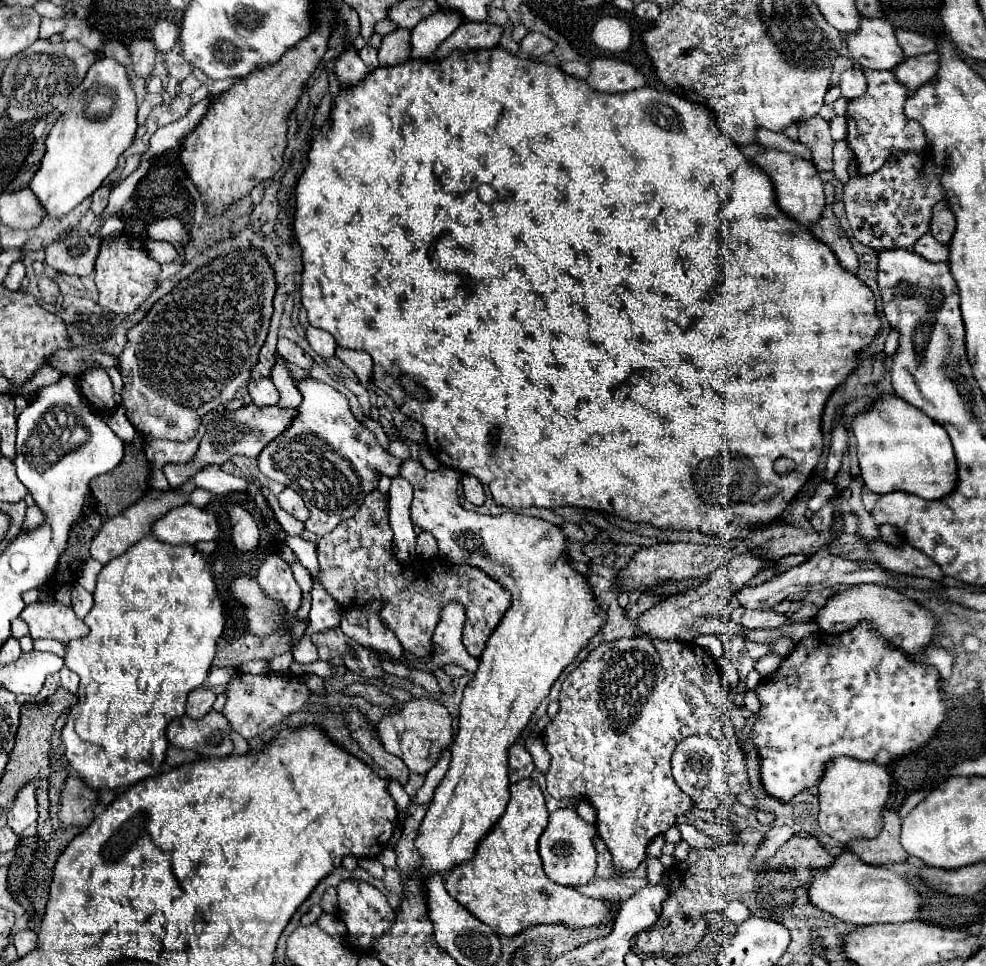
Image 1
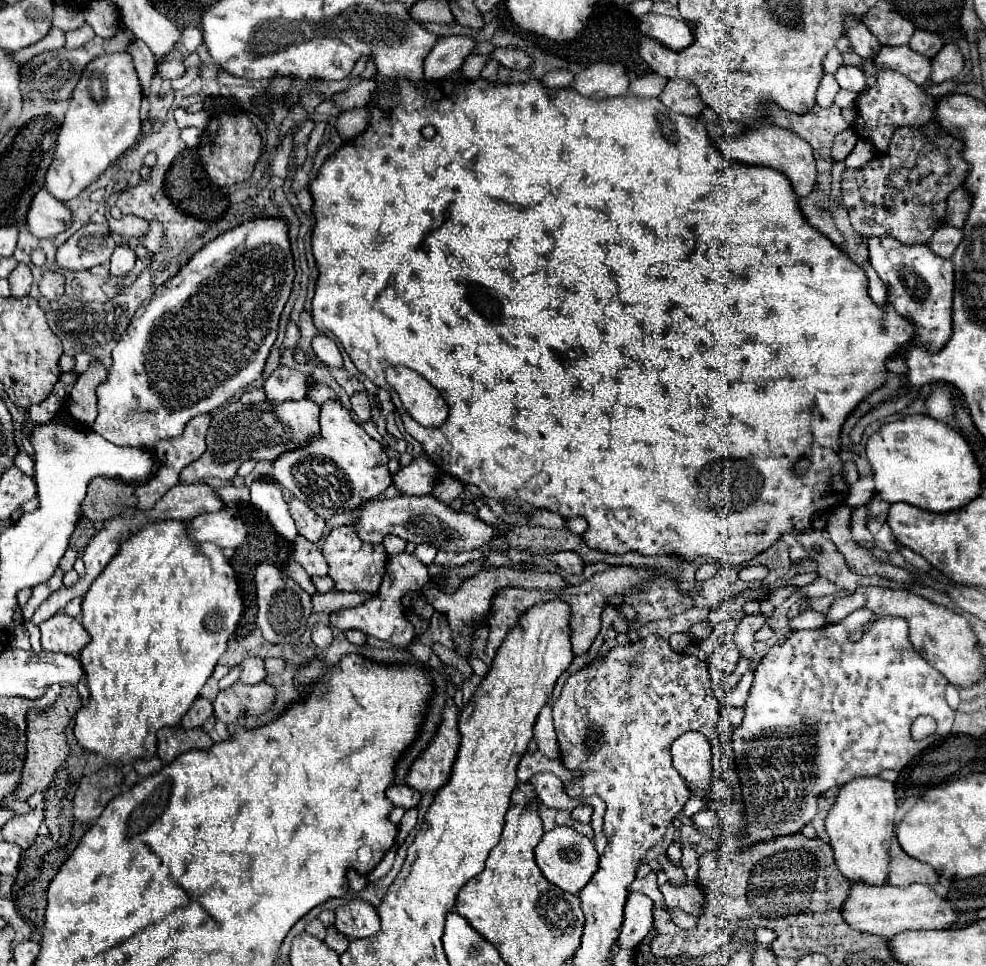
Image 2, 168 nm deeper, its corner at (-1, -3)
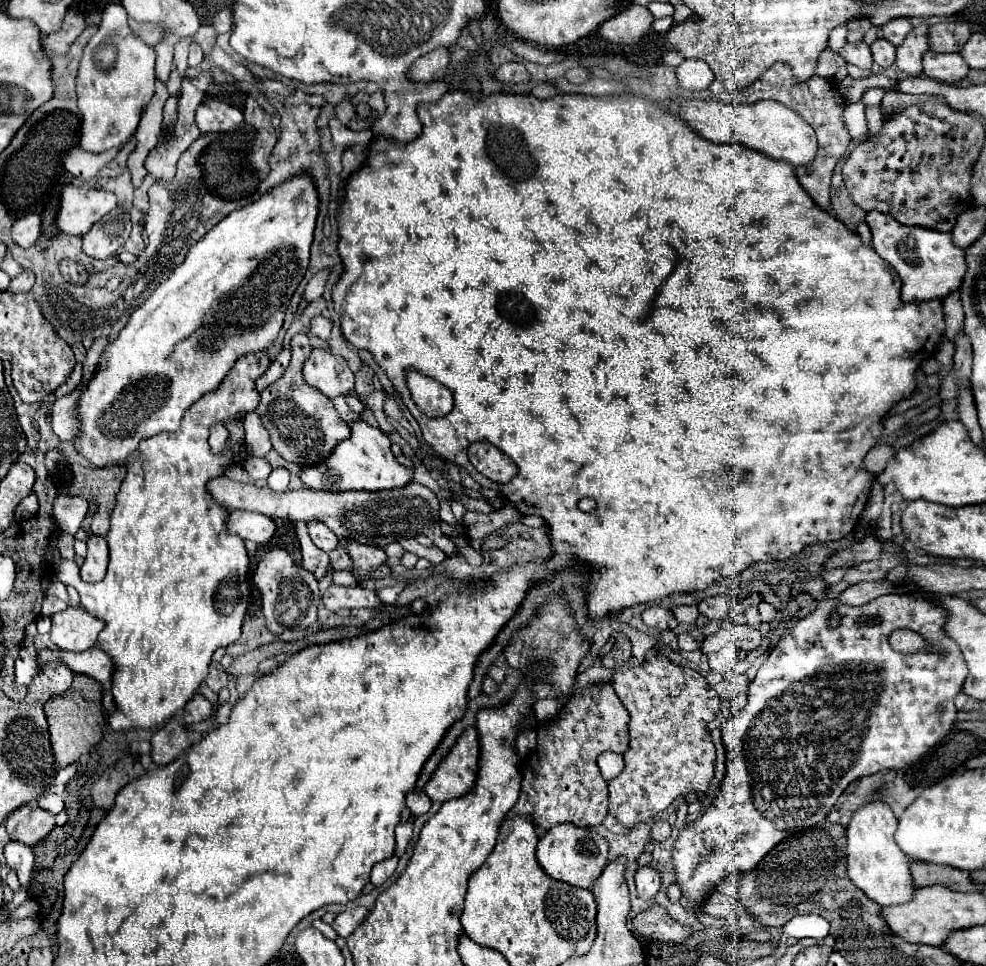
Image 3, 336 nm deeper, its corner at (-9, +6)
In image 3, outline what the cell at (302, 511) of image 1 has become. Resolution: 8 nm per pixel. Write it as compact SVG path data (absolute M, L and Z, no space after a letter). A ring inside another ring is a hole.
M310 521L308 523L308 531L310 531L310 539L314 541L316 547L320 547L322 551L330 553L338 547L338 537L320 521Z

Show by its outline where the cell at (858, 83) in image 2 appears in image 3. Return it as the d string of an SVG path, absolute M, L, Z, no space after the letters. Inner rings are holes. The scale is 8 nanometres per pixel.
M856 43L856 45L844 45L840 51L838 51L846 63L852 63L852 65L858 65L858 67L866 67L870 69L872 67L872 55L870 55L870 45L866 43Z

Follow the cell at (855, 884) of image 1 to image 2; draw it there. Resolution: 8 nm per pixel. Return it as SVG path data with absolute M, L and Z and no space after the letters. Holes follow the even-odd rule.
M850 882L850 894L846 904L842 906L842 918L854 930L876 934L882 938L890 938L904 930L934 930L934 928L950 928L956 922L956 914L950 904L938 896L926 884L910 884L904 888L882 884L870 886L864 882Z

